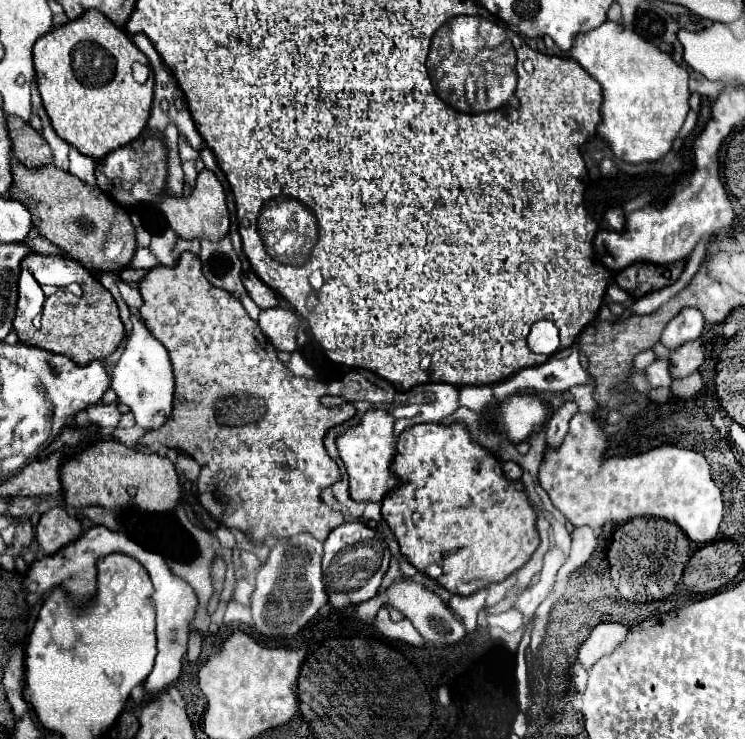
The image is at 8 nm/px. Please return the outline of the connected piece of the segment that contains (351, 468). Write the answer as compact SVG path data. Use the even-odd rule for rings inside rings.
M367 410L357 426L351 426L343 434L337 436L335 444L339 450L339 456L347 468L349 476L349 496L355 502L375 502L381 504L385 494L401 486L401 480L397 480L397 474L391 474L391 464L395 458L395 416L385 410Z

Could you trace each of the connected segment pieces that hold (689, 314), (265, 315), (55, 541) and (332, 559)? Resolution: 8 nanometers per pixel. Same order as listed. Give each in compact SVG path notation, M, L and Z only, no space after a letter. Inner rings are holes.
M683 308L663 330L661 344L669 350L677 350L685 342L699 340L701 330L705 326L705 320L699 310L695 308Z
M279 306L267 308L259 314L259 326L277 350L293 352L297 348L295 334L299 326L299 316L293 310L285 310Z
M51 508L37 524L37 544L45 554L55 554L59 548L75 542L83 528L75 516L69 516L65 508Z
M345 522L337 526L323 544L323 562L321 562L321 570L327 580L329 606L337 610L347 610L351 604L371 600L379 590L387 568L389 568L389 548L373 528L361 522Z

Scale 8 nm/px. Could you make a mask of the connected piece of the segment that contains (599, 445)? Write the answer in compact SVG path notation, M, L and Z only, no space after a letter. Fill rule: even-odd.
M577 412L571 420L569 434L559 448L545 448L543 462L537 474L541 488L549 494L553 506L567 518L575 528L589 526L593 530L605 524L623 524L637 516L655 516L675 522L695 544L707 544L715 540L719 524L723 520L721 490L711 480L707 460L693 450L677 446L661 446L661 450L649 450L635 458L605 458L605 432L593 414Z

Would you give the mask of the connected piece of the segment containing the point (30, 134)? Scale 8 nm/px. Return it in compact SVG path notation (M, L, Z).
M7 116L7 128L9 138L13 142L13 154L23 166L37 170L53 162L53 154L45 138L29 124L25 124L21 118Z

